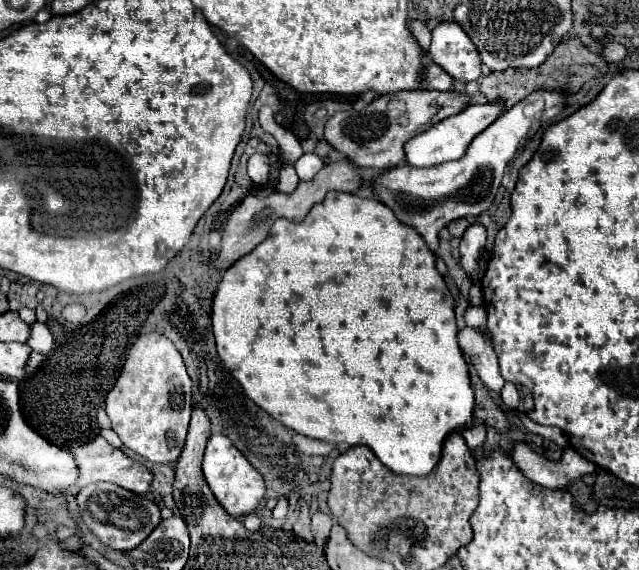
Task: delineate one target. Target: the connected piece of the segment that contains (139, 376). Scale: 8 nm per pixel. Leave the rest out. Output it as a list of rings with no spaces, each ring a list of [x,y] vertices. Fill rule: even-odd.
[[[141,335],[127,353],[117,383],[105,399],[105,411],[125,447],[153,463],[177,461],[193,411],[191,379],[175,345],[159,335]]]

